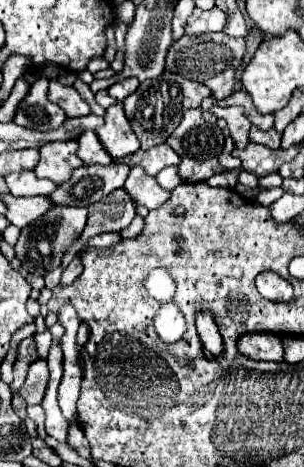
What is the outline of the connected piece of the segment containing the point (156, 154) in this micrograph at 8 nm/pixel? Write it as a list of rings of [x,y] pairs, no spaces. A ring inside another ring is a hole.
[[[161,143],[161,145],[155,145],[151,149],[139,149],[137,153],[131,153],[129,157],[123,157],[121,159],[123,163],[127,163],[129,167],[133,165],[141,165],[147,173],[153,173],[157,175],[163,167],[169,167],[169,165],[179,165],[179,155],[169,149],[169,143]]]

